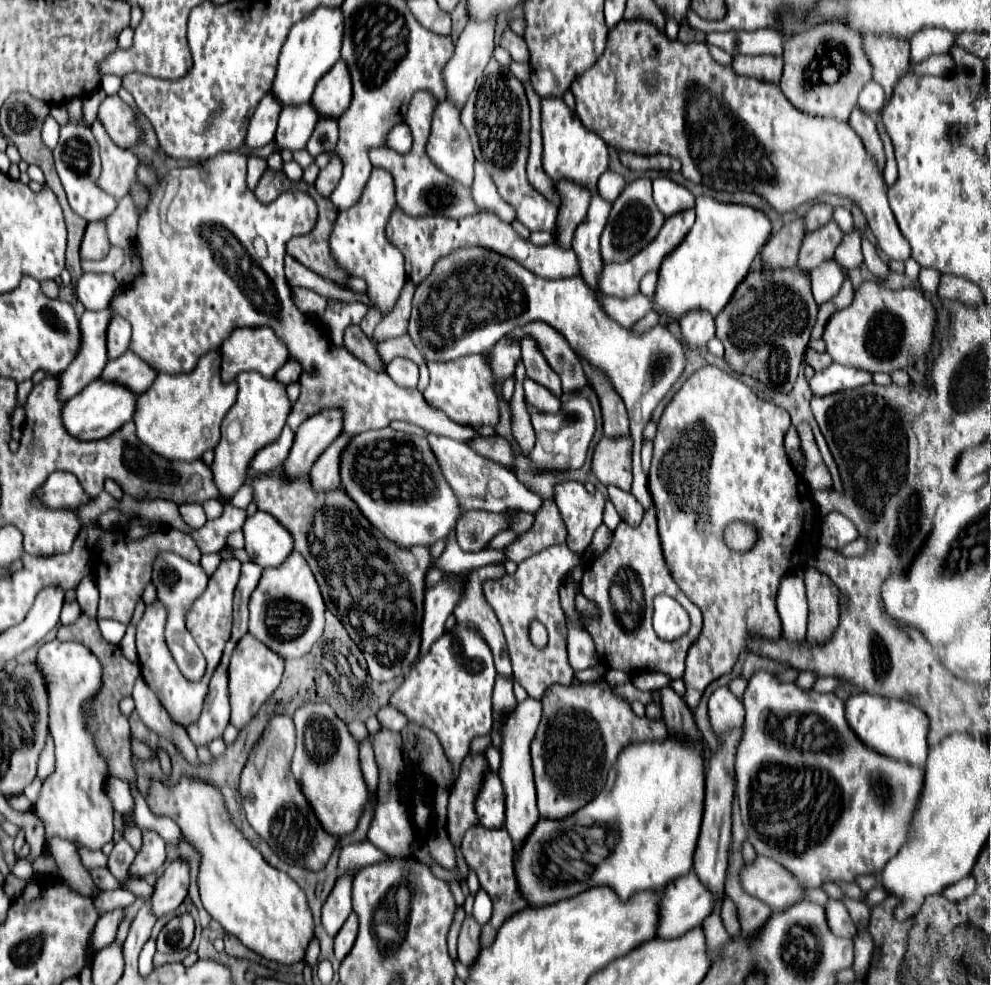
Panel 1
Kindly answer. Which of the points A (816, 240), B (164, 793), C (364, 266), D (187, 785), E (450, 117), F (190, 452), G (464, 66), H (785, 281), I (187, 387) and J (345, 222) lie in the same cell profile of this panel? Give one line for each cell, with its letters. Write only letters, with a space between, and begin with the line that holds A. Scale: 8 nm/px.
A
B D
C J
E
F I
G
H

